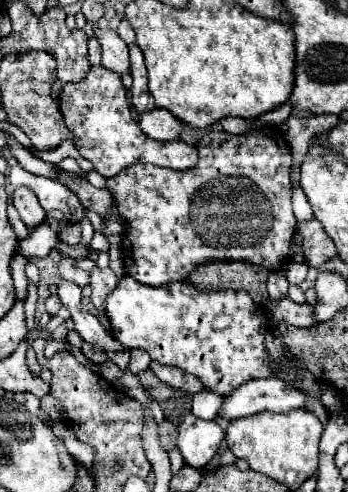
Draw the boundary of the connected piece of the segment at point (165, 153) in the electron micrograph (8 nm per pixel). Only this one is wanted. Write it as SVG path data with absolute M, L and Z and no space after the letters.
M91 67L82 81L65 84L59 105L63 119L67 119L67 127L75 133L79 153L89 159L103 177L113 177L133 163L151 163L169 169L191 169L197 163L197 149L193 145L187 145L185 141L159 143L141 133L139 123L133 121L121 75L105 67Z

